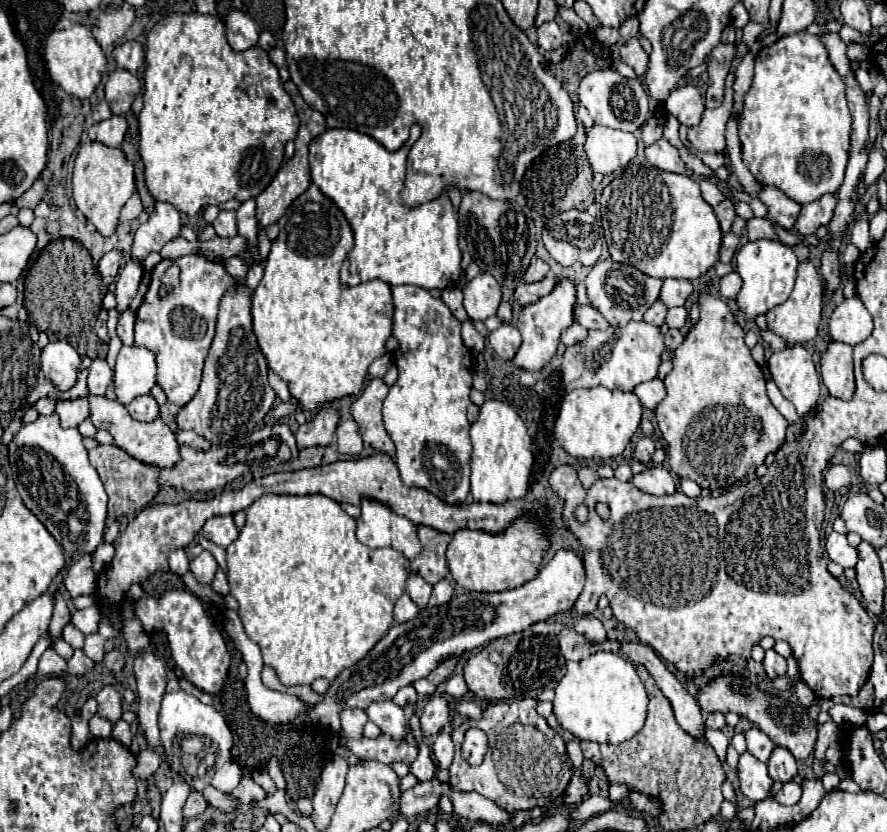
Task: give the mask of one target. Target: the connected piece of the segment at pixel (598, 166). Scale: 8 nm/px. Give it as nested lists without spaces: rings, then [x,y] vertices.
[[[596,124],[586,132],[584,150],[594,172],[610,174],[622,170],[636,156],[636,134]]]

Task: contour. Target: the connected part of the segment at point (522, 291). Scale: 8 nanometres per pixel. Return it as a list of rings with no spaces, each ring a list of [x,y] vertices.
[[[548,274],[546,278],[542,278],[540,282],[534,282],[534,284],[518,284],[516,290],[514,290],[514,300],[516,300],[520,306],[534,304],[534,302],[540,300],[544,294],[548,294],[554,284],[556,284],[556,276],[552,276],[552,274]]]

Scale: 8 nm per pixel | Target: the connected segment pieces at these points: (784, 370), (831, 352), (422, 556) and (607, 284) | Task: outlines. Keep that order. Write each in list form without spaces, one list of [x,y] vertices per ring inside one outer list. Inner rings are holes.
[[[800,344],[778,350],[768,360],[768,370],[784,398],[788,398],[800,416],[818,402],[820,380],[808,350]]]
[[[830,342],[828,350],[822,350],[822,378],[830,396],[850,400],[854,396],[854,370],[852,370],[852,346],[842,342]]]
[[[416,526],[418,530],[418,538],[422,544],[422,552],[410,560],[412,570],[416,570],[426,582],[436,584],[438,580],[442,580],[448,572],[448,564],[446,564],[446,548],[452,540],[450,534],[434,530],[430,526]]]
[[[610,258],[596,262],[586,276],[586,290],[590,304],[610,322],[610,326],[626,326],[630,320],[642,320],[644,310],[648,310],[648,306],[652,306],[658,300],[660,286],[662,286],[660,278],[646,276],[634,266],[620,264]]]

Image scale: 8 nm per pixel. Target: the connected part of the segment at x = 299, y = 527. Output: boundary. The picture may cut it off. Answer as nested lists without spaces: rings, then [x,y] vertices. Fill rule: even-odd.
[[[264,494],[256,498],[248,508],[246,508],[246,524],[240,530],[240,536],[236,542],[232,542],[226,548],[226,560],[228,560],[228,582],[230,582],[230,594],[238,600],[238,614],[244,624],[246,634],[254,644],[260,646],[262,658],[266,666],[272,666],[280,678],[282,684],[292,686],[292,684],[312,684],[318,678],[330,678],[334,680],[344,668],[354,666],[360,662],[372,648],[374,644],[394,626],[392,610],[396,600],[404,594],[404,584],[408,578],[408,562],[402,552],[394,548],[368,548],[356,538],[356,520],[348,516],[342,506],[322,494],[308,494],[308,496],[274,496],[274,494]]]

